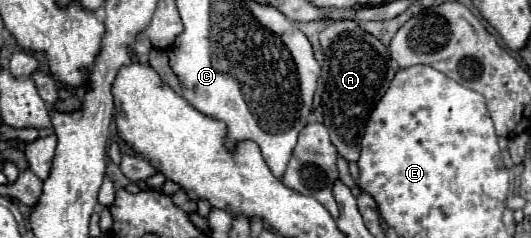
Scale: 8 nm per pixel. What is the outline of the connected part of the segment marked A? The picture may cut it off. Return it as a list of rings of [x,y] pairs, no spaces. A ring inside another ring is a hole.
[[[355,20],[331,22],[319,34],[319,42],[325,54],[325,92],[321,98],[325,126],[339,156],[347,162],[357,162],[369,116],[389,88],[395,70],[389,64],[389,52],[383,42],[365,32]]]

